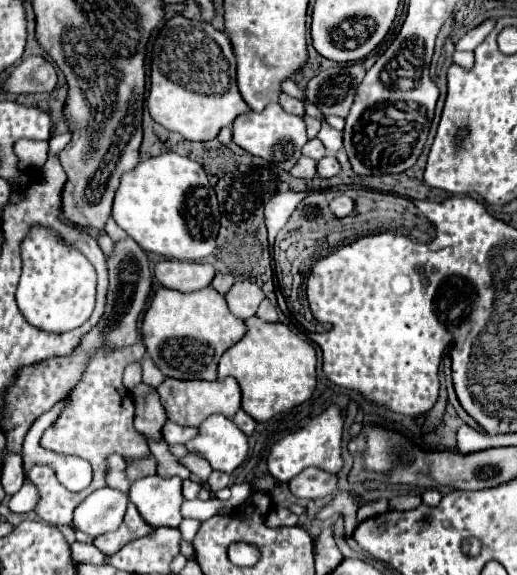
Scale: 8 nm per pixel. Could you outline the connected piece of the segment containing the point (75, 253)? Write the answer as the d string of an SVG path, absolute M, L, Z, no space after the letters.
M33 225L21 241L22 274L16 303L29 323L45 331L69 331L85 323L95 307L95 271L87 257L45 225Z

